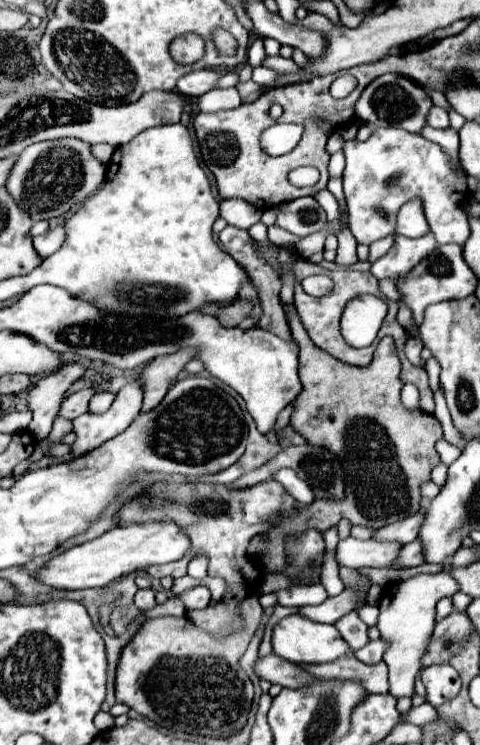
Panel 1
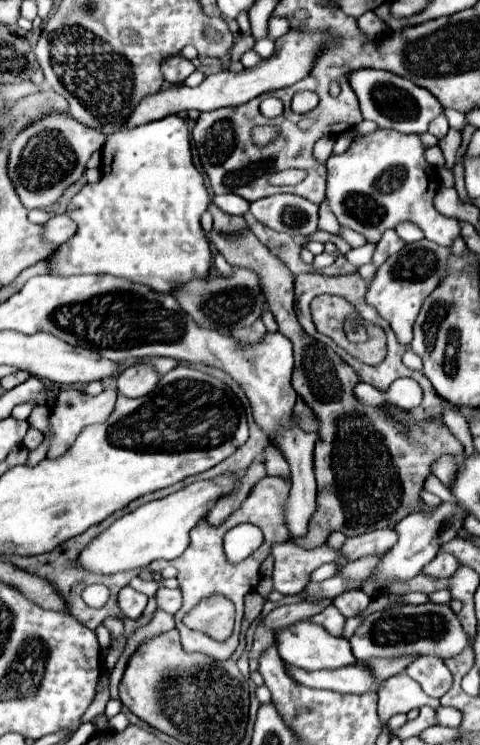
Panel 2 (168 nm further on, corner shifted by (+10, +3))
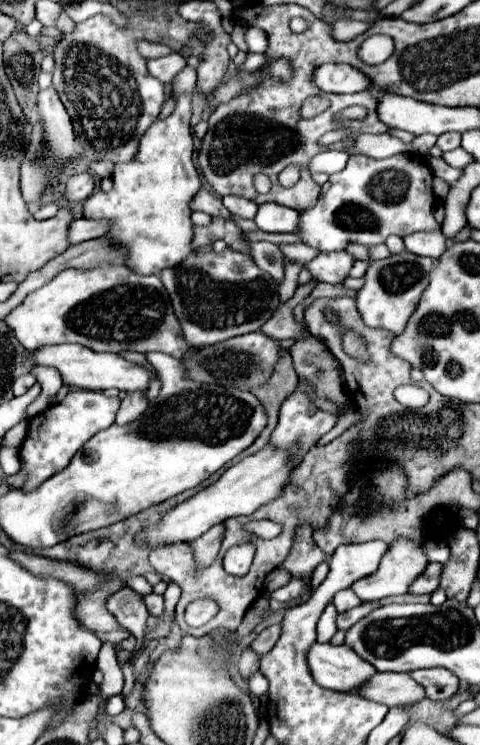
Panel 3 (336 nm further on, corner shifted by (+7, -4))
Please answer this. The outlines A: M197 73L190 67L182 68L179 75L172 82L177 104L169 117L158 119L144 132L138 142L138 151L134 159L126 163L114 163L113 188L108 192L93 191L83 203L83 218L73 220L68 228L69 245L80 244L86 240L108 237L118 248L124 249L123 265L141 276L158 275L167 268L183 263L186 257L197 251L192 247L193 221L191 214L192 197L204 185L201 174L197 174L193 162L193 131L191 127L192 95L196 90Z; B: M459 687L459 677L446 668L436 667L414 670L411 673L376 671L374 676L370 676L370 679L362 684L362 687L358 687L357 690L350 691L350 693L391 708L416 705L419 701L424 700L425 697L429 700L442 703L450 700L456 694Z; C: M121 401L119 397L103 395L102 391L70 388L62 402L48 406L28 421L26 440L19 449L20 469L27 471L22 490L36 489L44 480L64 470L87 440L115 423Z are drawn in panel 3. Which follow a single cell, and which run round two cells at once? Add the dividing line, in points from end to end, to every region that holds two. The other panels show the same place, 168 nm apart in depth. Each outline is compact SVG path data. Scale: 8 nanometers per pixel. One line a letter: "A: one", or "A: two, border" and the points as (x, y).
A: two, border (83, 217), (105, 219), (109, 223), (105, 235)
B: two, border (410, 673), (423, 689), (425, 696)
C: one

